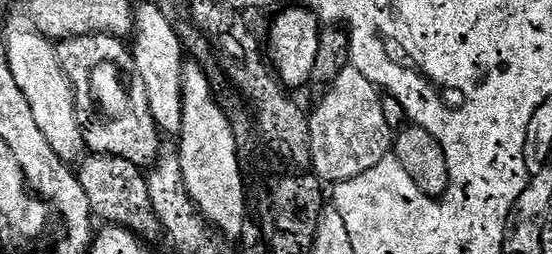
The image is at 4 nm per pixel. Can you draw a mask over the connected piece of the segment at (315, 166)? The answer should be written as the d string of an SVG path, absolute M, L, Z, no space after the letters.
M345 68L322 94L325 95L308 115L311 170L322 183L346 182L390 157L395 130L389 127L389 118L381 107L382 95L376 86L359 71Z

